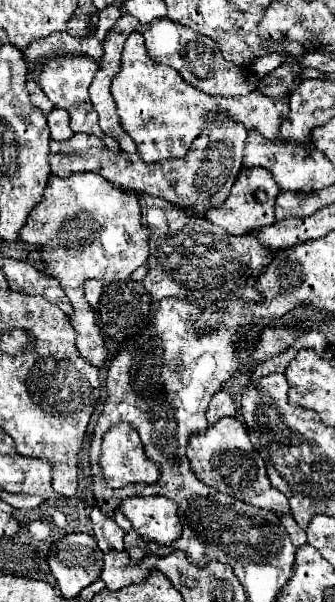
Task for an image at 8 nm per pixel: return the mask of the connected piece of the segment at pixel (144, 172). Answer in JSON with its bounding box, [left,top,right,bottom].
[51,116,247,216]

